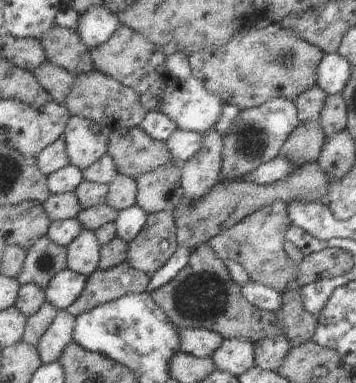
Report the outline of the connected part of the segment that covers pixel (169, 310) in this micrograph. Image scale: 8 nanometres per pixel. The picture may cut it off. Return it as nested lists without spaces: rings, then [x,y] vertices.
[[[208,244],[198,245],[191,250],[187,265],[165,285],[151,293],[153,301],[165,312],[165,315],[181,329],[207,329],[221,335],[223,339],[245,338],[257,342],[265,337],[275,337],[281,332],[280,322],[275,312],[263,311],[251,305],[241,293],[241,286],[233,281],[224,260],[219,259]]]

